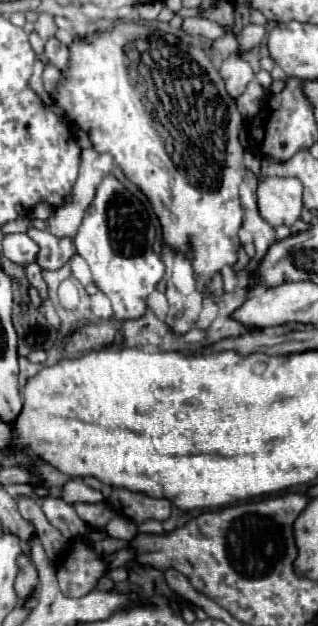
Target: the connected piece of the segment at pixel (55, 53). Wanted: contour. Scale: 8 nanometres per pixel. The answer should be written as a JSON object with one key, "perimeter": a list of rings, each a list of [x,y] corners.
{"perimeter":[[[52,37],[52,39],[46,41],[46,51],[44,51],[44,55],[46,55],[46,59],[48,59],[54,67],[58,67],[60,71],[68,67],[70,51],[68,51],[68,47],[62,45],[58,39]]]}

